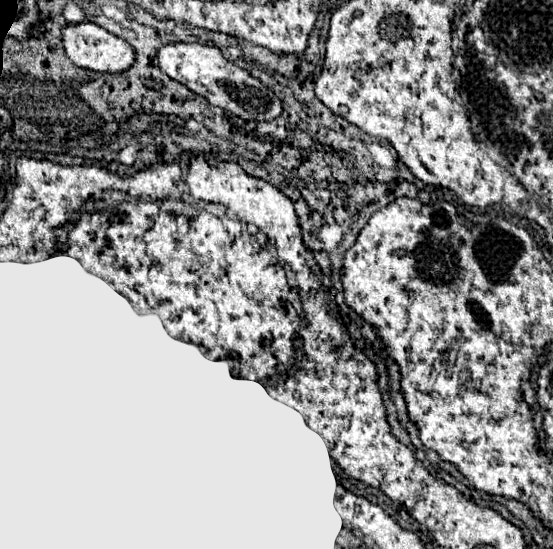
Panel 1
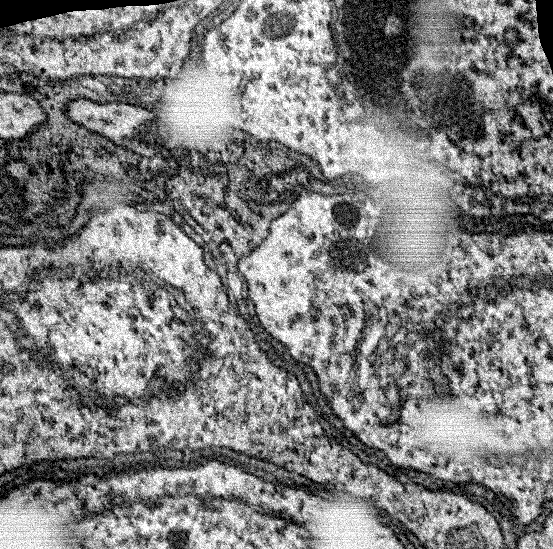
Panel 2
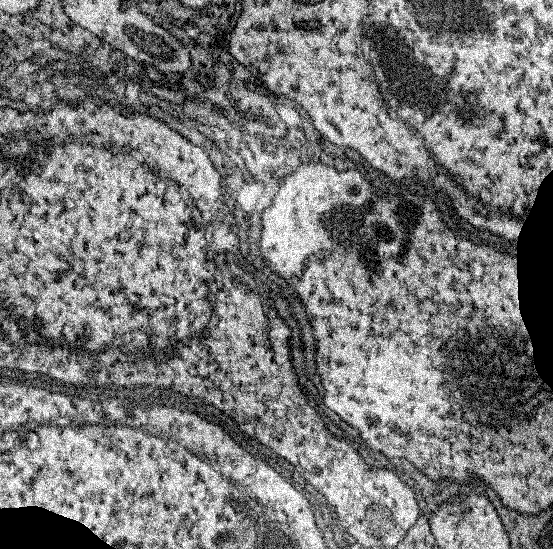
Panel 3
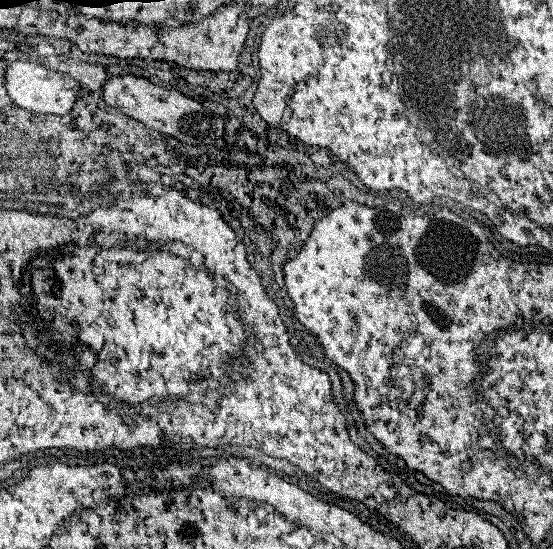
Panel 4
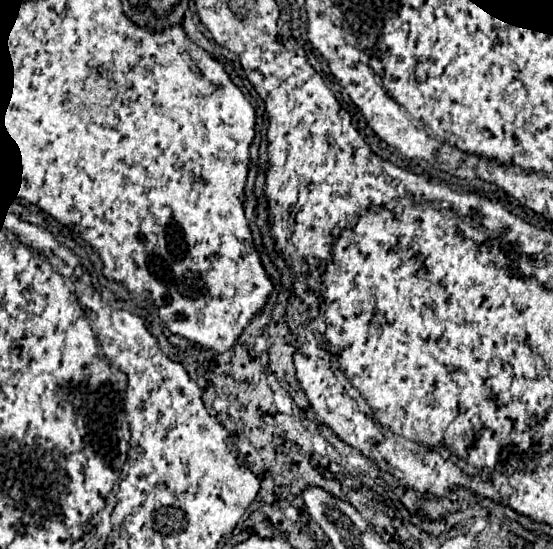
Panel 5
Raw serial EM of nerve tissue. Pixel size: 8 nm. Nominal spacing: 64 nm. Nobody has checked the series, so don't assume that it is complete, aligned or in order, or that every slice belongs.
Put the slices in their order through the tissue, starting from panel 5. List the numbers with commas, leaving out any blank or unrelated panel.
5, 3, 1, 4, 2

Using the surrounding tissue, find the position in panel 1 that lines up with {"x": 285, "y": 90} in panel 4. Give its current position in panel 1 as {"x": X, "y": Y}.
{"x": 351, "y": 75}

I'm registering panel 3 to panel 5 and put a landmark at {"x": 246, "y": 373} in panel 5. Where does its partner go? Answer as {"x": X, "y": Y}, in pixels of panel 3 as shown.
{"x": 270, "y": 157}

